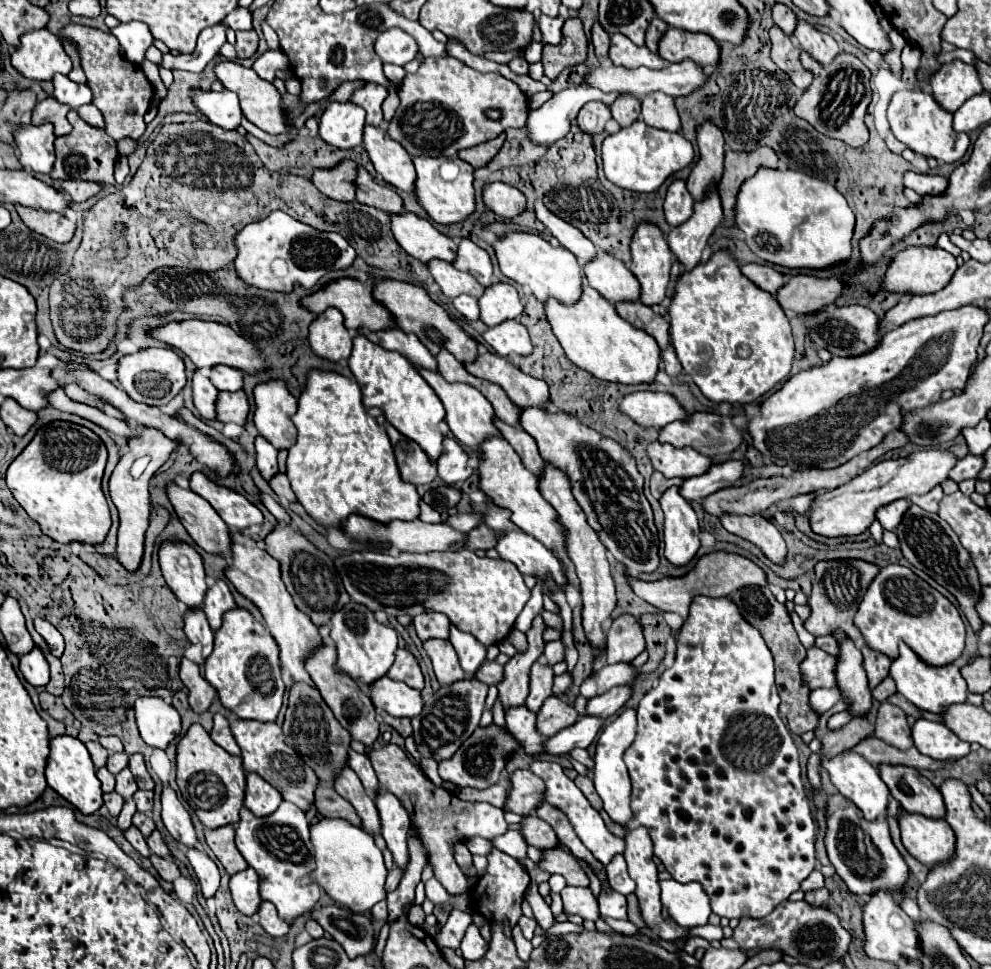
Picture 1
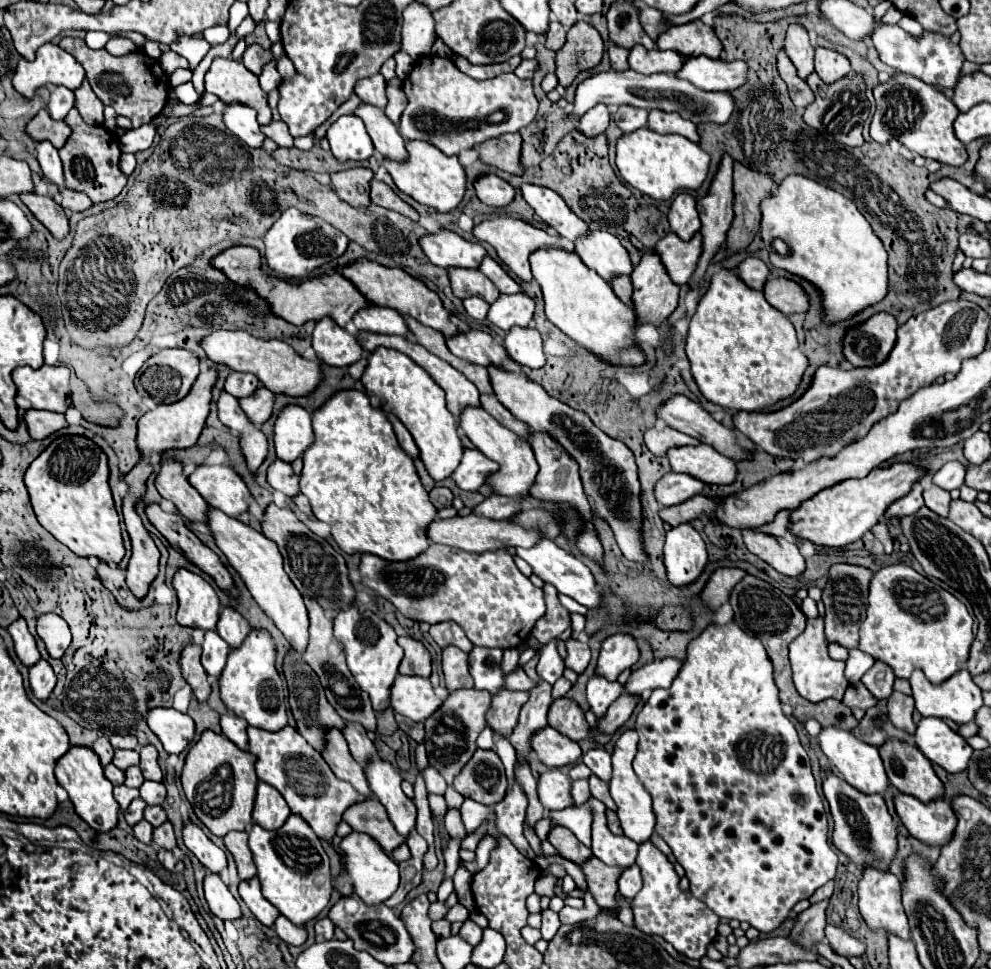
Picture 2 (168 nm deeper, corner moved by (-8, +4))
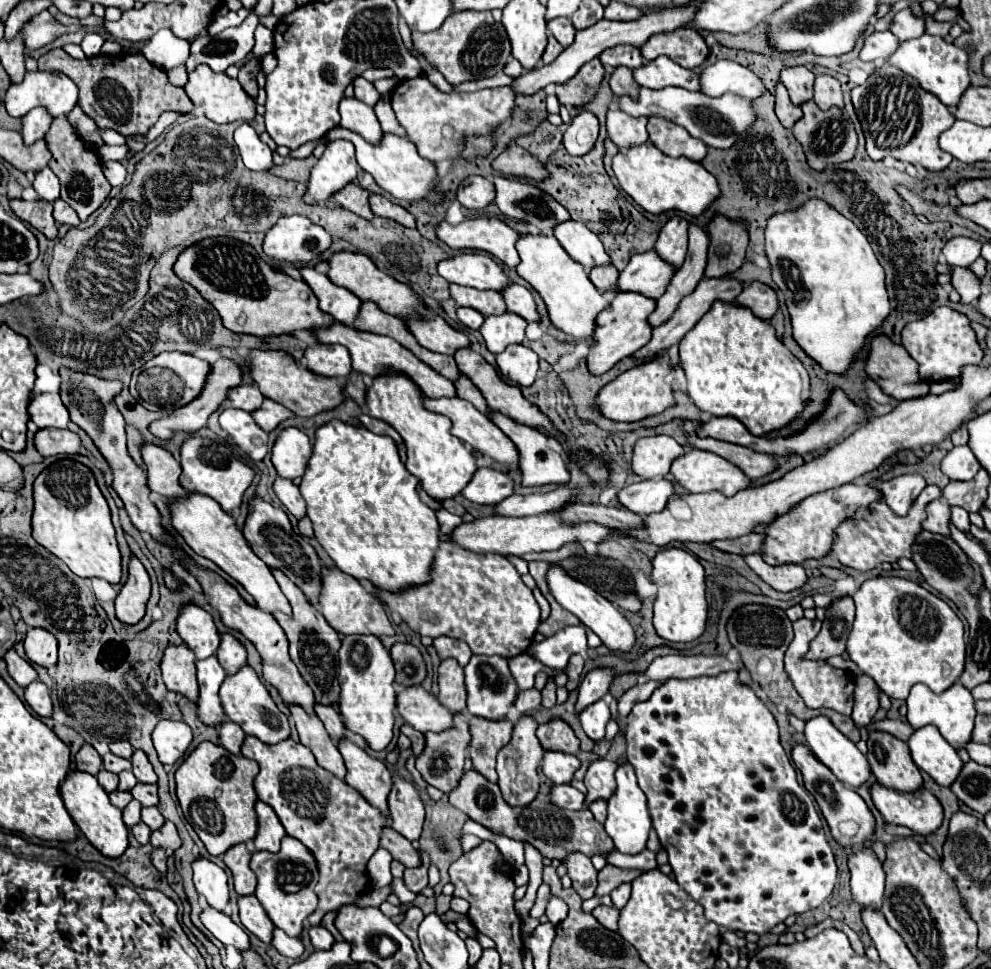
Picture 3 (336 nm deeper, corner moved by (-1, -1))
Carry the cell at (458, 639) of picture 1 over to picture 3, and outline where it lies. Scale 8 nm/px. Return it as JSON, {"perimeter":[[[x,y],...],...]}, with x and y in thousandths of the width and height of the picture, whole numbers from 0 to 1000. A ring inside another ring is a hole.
{"perimeter":[[[478,676],[474,684],[468,688],[468,695],[470,695],[470,711],[472,711],[472,736],[494,744],[511,742],[513,732],[525,713],[521,701],[513,690],[513,680],[507,680],[503,676],[498,678]]]}

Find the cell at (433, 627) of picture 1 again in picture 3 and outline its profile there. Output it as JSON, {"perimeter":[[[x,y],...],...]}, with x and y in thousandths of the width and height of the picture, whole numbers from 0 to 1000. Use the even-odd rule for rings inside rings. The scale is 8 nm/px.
{"perimeter":[[[442,657],[438,659],[438,668],[444,676],[444,680],[460,680],[466,688],[470,688],[470,684],[476,678],[474,668],[470,668],[470,664],[462,662],[462,659],[454,659],[454,657]]]}

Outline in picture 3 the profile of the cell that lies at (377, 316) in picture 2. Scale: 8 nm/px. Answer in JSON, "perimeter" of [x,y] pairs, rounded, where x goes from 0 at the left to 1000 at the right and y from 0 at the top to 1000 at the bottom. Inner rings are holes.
{"perimeter":[[[309,273],[303,276],[303,284],[307,292],[311,292],[311,296],[321,307],[321,317],[325,321],[329,321],[331,325],[337,325],[337,329],[341,329],[343,333],[349,333],[349,335],[357,333],[365,313],[361,307],[357,307],[347,296],[337,294],[327,282],[317,280],[315,276],[309,276]]]}

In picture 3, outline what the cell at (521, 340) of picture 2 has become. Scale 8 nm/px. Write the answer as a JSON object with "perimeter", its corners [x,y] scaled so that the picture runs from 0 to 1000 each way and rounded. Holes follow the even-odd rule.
{"perimeter":[[[515,356],[501,366],[503,381],[509,389],[525,399],[533,399],[543,387],[543,366],[529,356]]]}

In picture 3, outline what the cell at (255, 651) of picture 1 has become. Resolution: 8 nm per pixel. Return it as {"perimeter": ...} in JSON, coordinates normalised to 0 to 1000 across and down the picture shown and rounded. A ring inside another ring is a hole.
{"perimeter":[[[244,688],[244,692],[240,692],[238,697],[230,697],[222,709],[222,721],[230,742],[240,746],[248,759],[258,759],[262,765],[268,767],[281,767],[293,761],[293,748],[289,738],[285,738],[285,734],[279,730],[254,688]]]}

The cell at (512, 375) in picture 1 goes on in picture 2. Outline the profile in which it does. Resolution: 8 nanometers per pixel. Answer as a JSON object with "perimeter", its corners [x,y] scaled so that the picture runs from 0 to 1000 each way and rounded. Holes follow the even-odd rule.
{"perimeter":[[[475,341],[475,343],[463,343],[457,349],[451,349],[453,361],[461,367],[467,369],[475,376],[483,378],[502,378],[510,380],[508,374],[514,372],[514,365],[510,365],[510,359],[495,349],[495,345],[485,343],[485,341]]]}

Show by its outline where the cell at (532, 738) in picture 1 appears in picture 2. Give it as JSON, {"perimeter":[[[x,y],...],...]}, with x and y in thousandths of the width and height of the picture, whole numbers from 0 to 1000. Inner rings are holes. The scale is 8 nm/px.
{"perimeter":[[[550,749],[550,753],[542,753],[538,762],[534,764],[538,770],[538,776],[552,793],[564,793],[570,788],[580,788],[586,782],[586,772],[576,762],[570,762],[556,749]]]}

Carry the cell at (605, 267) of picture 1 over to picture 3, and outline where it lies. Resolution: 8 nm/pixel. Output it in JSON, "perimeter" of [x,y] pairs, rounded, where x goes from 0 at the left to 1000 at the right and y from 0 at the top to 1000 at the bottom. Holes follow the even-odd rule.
{"perimeter":[[[573,226],[571,230],[563,230],[559,234],[559,245],[571,257],[571,261],[579,269],[587,271],[591,278],[616,271],[616,265],[609,259],[607,249],[589,230],[577,226]]]}

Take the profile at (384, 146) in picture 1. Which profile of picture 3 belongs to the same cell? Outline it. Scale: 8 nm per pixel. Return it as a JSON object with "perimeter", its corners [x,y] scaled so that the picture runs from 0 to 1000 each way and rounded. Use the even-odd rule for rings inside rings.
{"perimeter":[[[345,100],[345,106],[341,106],[343,115],[343,129],[365,139],[373,148],[381,148],[385,143],[385,133],[379,123],[379,117],[369,106],[361,104],[359,100]]]}

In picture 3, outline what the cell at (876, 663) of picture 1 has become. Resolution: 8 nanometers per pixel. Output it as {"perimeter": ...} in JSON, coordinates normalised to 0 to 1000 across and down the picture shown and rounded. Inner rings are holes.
{"perimeter":[[[876,697],[864,699],[864,713],[862,713],[862,734],[860,744],[864,750],[876,750],[882,736],[886,734],[886,707]]]}

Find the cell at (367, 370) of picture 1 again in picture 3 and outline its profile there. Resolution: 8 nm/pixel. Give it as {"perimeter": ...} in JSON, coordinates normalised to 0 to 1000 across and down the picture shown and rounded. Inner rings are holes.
{"perimeter":[[[385,387],[379,389],[369,404],[369,424],[377,432],[385,432],[396,439],[410,459],[410,484],[424,496],[426,505],[440,517],[458,515],[470,498],[474,498],[482,484],[478,467],[454,447],[456,434],[448,428],[434,426],[426,418],[428,410],[424,401],[410,387]]]}

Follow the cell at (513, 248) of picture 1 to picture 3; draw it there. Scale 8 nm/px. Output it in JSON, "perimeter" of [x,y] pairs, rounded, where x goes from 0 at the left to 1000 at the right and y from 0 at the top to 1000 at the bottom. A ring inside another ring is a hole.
{"perimeter":[[[501,224],[468,226],[462,232],[444,228],[440,232],[440,245],[448,249],[454,257],[490,259],[503,269],[511,271],[515,278],[519,278],[525,269],[519,255],[523,249],[523,240]]]}

